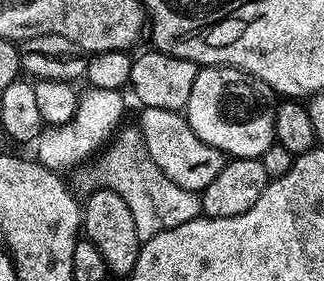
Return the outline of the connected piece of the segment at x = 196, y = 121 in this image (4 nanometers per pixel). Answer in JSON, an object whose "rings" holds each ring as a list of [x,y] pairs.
{"rings":[[[198,68],[191,87],[191,99],[187,99],[183,110],[191,131],[195,131],[203,143],[214,145],[230,158],[260,158],[274,144],[275,138],[272,114],[257,102],[257,93],[252,87],[250,78],[239,69]]]}

